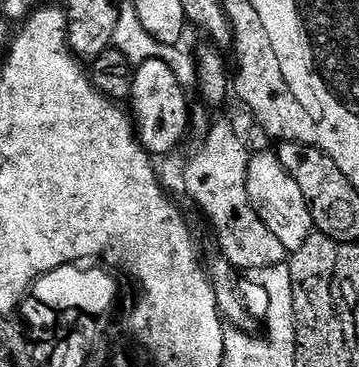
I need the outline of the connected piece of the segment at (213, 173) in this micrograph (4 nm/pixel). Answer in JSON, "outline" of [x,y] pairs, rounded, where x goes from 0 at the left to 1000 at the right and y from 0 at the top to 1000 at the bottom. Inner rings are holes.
{"outline":[[[632,327],[591,343],[515,463],[515,518],[582,599],[616,689],[666,741],[797,717],[805,689],[755,635],[696,556],[688,529],[688,452],[699,417],[657,373]]]}

